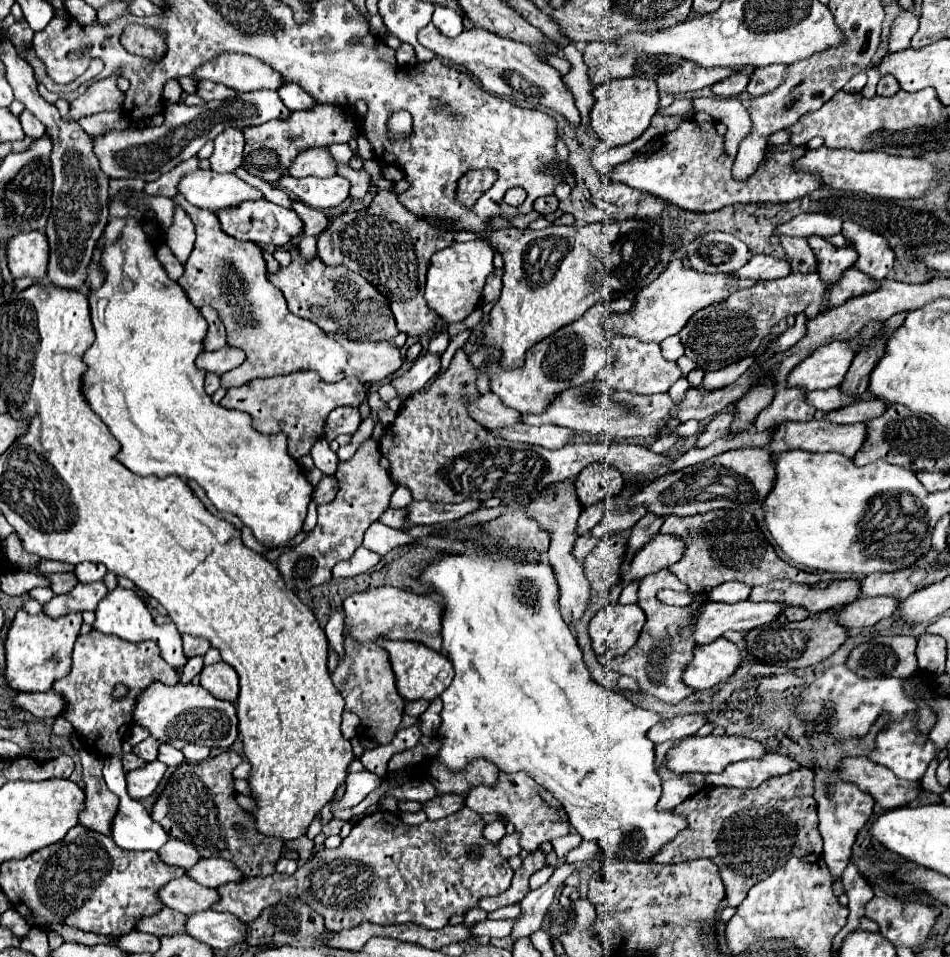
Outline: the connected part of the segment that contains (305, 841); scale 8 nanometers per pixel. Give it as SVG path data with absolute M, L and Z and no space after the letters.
M307 836L285 842L285 846L291 850L298 851L299 859L308 861L313 855L314 841Z

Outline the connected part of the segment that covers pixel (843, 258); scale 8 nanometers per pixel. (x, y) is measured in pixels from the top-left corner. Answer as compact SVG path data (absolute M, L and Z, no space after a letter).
M811 236L807 240L817 258L817 274L825 284L835 284L843 272L857 262L857 252L853 248L835 248L821 236Z

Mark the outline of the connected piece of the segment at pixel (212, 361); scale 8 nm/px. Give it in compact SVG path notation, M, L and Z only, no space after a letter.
M221 348L217 352L203 352L197 358L197 368L205 370L205 372L213 372L213 374L225 374L237 366L241 366L245 360L245 354L239 348Z

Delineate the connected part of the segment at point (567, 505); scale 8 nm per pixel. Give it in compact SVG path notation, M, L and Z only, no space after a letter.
M565 482L565 484L553 484L553 488L543 490L535 496L535 500L527 506L529 516L533 516L545 530L551 532L551 546L549 546L549 564L555 572L557 578L557 586L559 586L559 606L571 612L571 620L579 620L587 608L587 600L591 598L591 588L589 588L589 580L583 574L581 562L577 558L573 558L571 548L573 542L577 540L575 536L575 526L577 526L577 518L581 514L581 504L577 500L573 482Z

